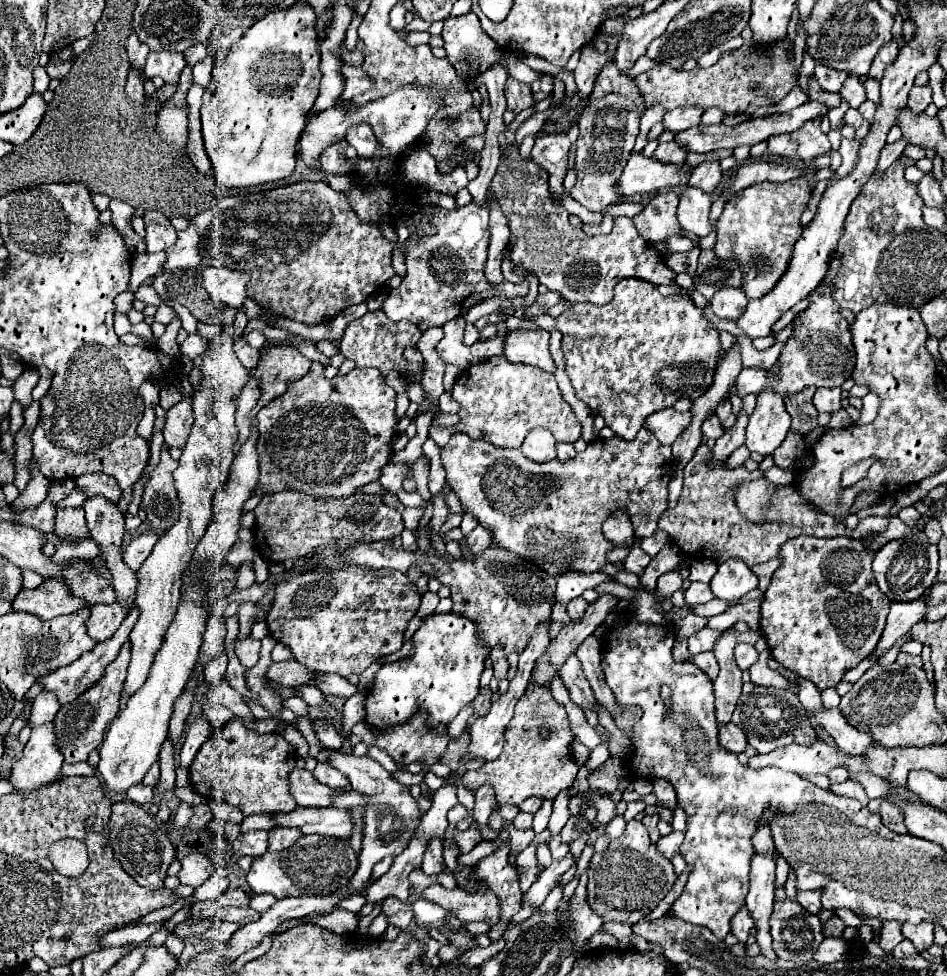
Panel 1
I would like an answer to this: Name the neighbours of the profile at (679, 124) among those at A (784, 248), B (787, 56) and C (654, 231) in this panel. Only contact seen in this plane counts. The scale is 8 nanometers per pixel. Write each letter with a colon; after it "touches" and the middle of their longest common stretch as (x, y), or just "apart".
A: apart
B: touches (686, 105)
C: apart

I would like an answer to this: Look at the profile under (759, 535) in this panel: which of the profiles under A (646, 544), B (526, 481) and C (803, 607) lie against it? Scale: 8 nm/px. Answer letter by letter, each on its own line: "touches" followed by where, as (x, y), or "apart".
A: touches (665, 533)
B: touches (659, 518)
C: touches (817, 537)

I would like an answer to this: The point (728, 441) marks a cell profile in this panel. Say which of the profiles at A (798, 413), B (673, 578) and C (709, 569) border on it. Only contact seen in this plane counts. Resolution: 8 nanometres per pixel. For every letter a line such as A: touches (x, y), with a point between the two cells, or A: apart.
A: apart
B: apart
C: apart

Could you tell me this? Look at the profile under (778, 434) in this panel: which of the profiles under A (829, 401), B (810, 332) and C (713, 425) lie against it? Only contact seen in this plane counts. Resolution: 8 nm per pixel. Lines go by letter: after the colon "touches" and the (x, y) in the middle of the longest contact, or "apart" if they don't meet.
A: apart
B: touches (774, 390)
C: apart

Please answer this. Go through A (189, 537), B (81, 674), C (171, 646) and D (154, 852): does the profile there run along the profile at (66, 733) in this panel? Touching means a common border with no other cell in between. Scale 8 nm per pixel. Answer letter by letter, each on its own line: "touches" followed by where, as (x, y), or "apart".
A: touches (126, 668)
B: touches (100, 677)
C: touches (108, 726)
D: apart

